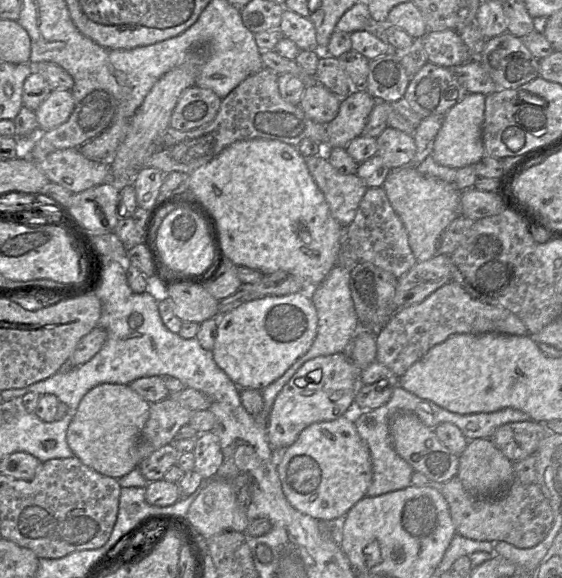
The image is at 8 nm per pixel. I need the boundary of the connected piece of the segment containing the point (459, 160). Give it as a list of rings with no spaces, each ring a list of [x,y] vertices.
[[[468,93],[446,112],[431,152],[431,156],[437,164],[460,169],[465,166],[475,165],[484,157],[482,125],[485,99],[486,95],[481,93]]]

